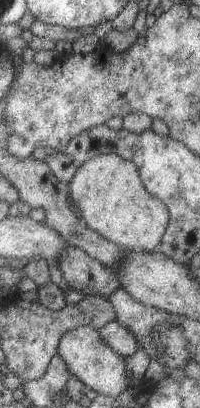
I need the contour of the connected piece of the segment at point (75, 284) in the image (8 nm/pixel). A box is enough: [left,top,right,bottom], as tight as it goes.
[57,244,121,298]

